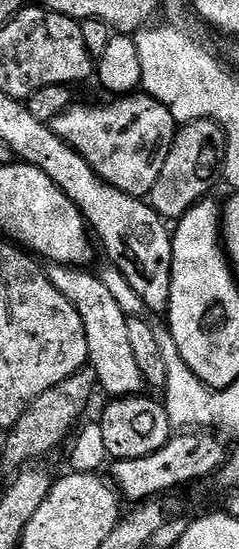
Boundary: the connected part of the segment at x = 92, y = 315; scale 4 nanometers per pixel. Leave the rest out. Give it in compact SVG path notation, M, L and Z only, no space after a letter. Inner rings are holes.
M49 263L47 274L51 285L55 285L55 289L59 289L59 293L63 293L63 297L75 305L79 317L83 317L83 333L87 333L88 366L95 369L100 390L105 390L109 397L142 394L147 384L143 373L139 373L139 365L135 365L131 336L127 334L130 316L125 315L119 307L102 276L97 273L92 275L85 267L65 267L62 263Z

